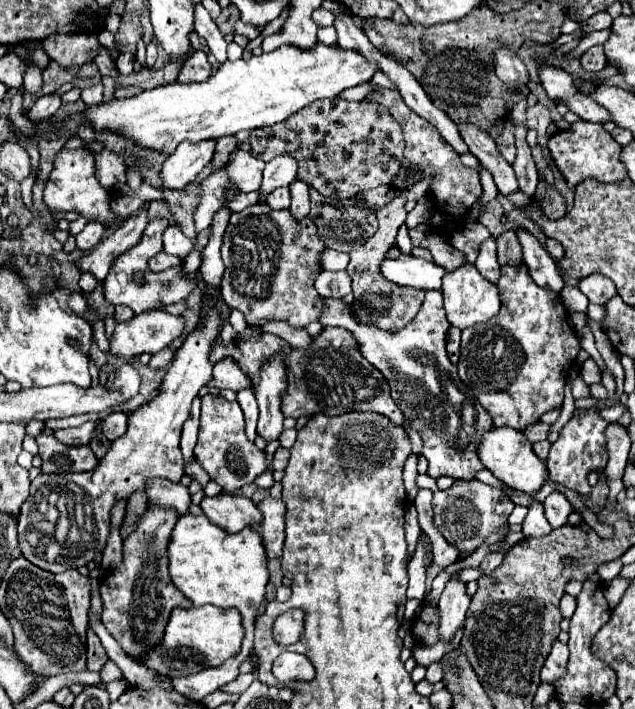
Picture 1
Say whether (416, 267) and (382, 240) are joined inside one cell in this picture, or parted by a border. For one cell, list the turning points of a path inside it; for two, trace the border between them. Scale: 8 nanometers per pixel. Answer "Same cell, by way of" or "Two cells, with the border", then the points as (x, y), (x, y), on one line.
Two cells, with the border (387, 259), (385, 259), (381, 263), (380, 270), (381, 273), (389, 281), (396, 282), (396, 284), (400, 286), (409, 286), (426, 291)

